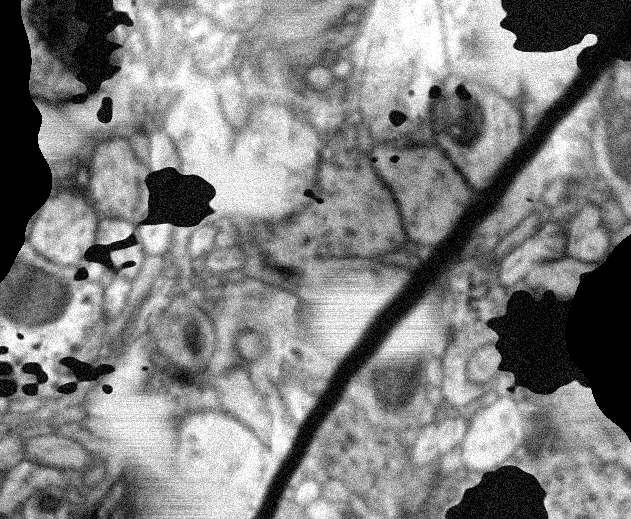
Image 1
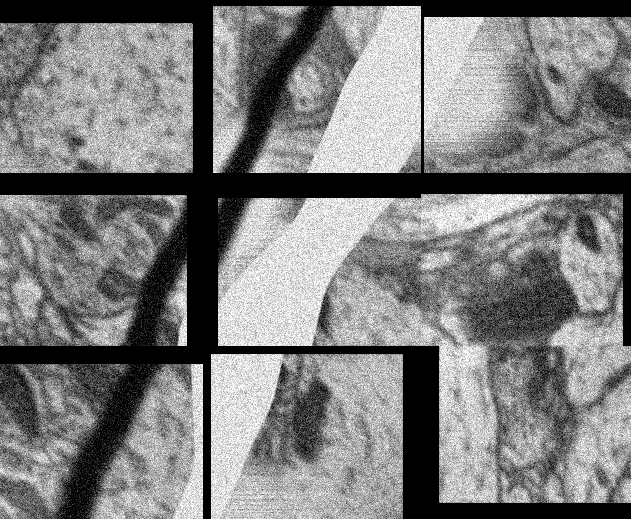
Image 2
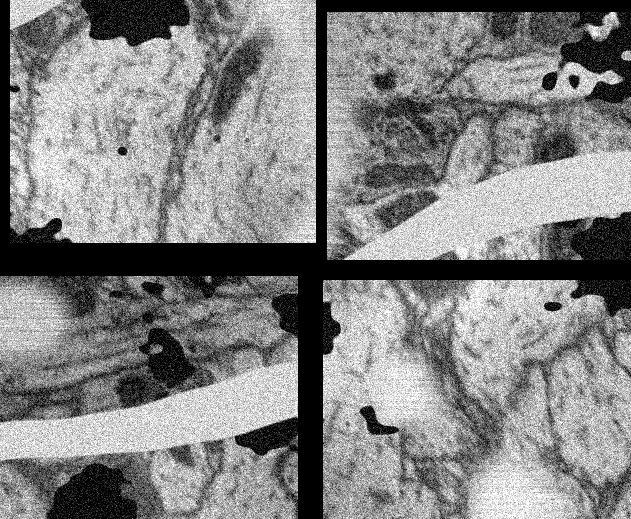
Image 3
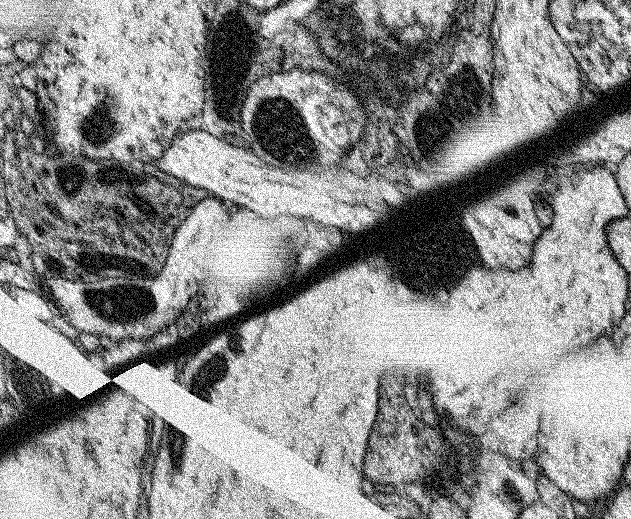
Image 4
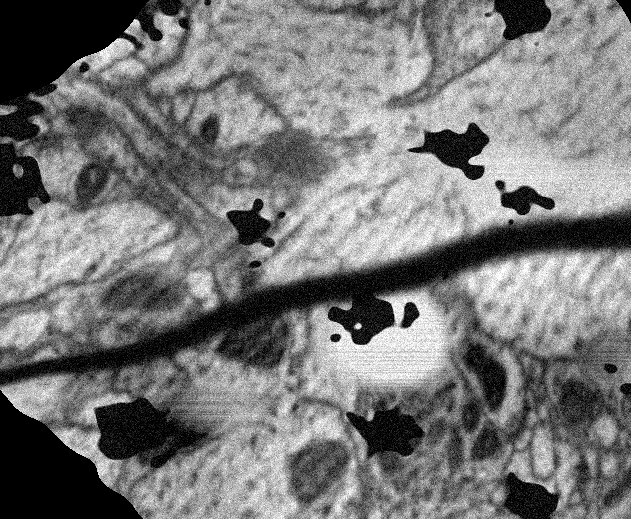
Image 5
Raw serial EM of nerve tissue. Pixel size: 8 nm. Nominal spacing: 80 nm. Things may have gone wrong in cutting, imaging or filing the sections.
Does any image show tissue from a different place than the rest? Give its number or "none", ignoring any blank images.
1

